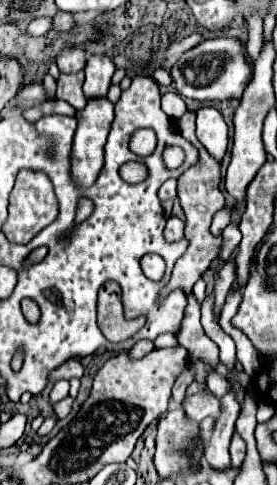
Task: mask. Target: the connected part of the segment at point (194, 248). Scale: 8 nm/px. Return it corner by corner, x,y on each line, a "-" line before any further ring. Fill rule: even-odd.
187,112
179,118
179,134
189,140
197,152
199,152
199,160
187,168
181,178
179,178
179,200
181,200
181,206
185,210
185,216
187,216
187,240
189,240
189,248
185,252
185,256
181,256
173,268
173,274
171,274
171,280
167,286
160,292
158,298
163,301
170,291
180,288
185,292
191,292
192,288
205,274
205,270
211,266
211,262
215,258
219,258
219,252
221,252
221,244
223,244
223,238
221,236
213,236
209,232
209,226
211,226
211,218
213,214
225,206
225,198
221,194
221,172
219,172
219,164
209,156
209,152
205,148
201,148
201,144
197,144
197,136
195,136
195,112

